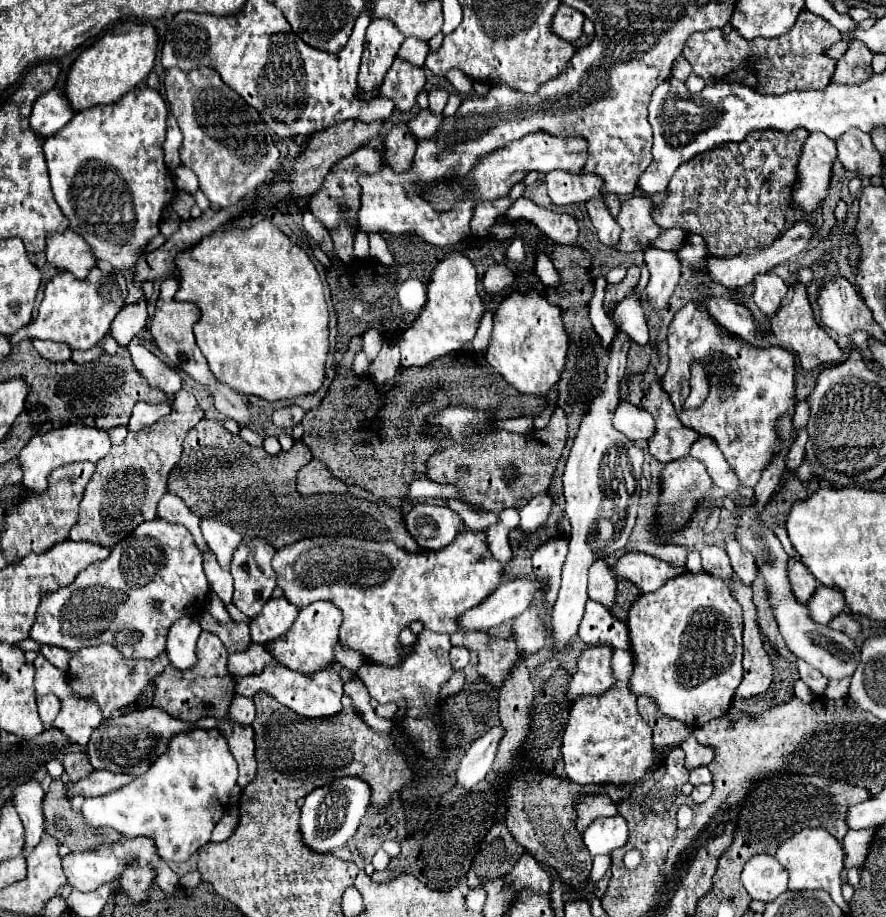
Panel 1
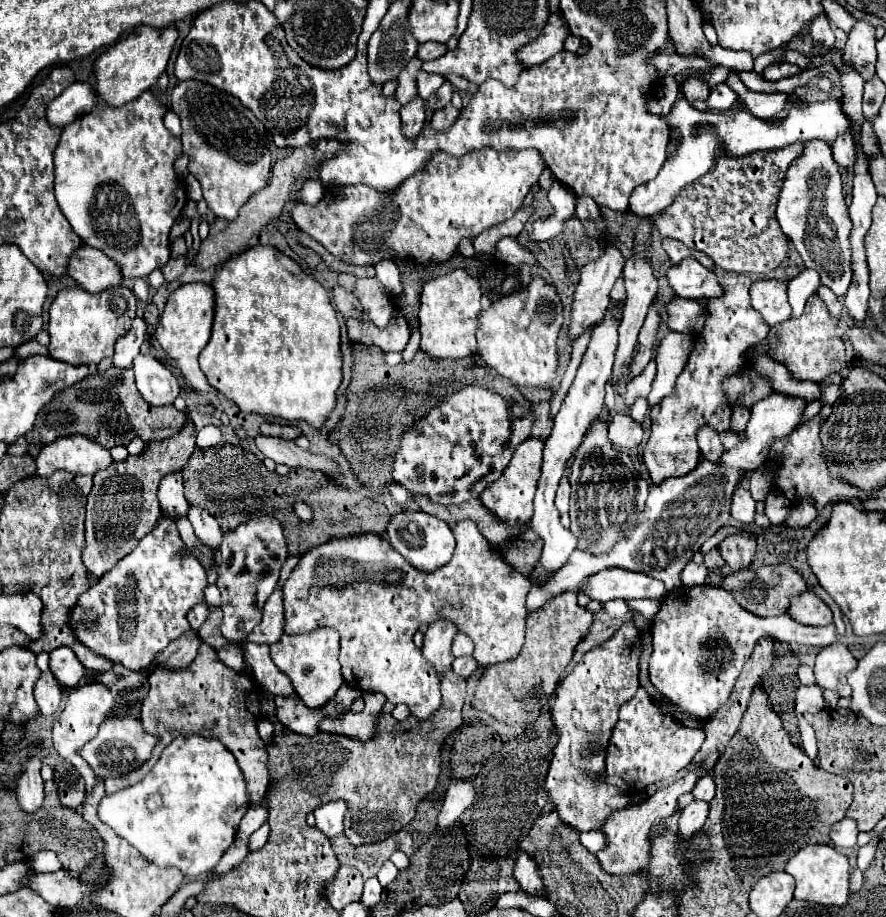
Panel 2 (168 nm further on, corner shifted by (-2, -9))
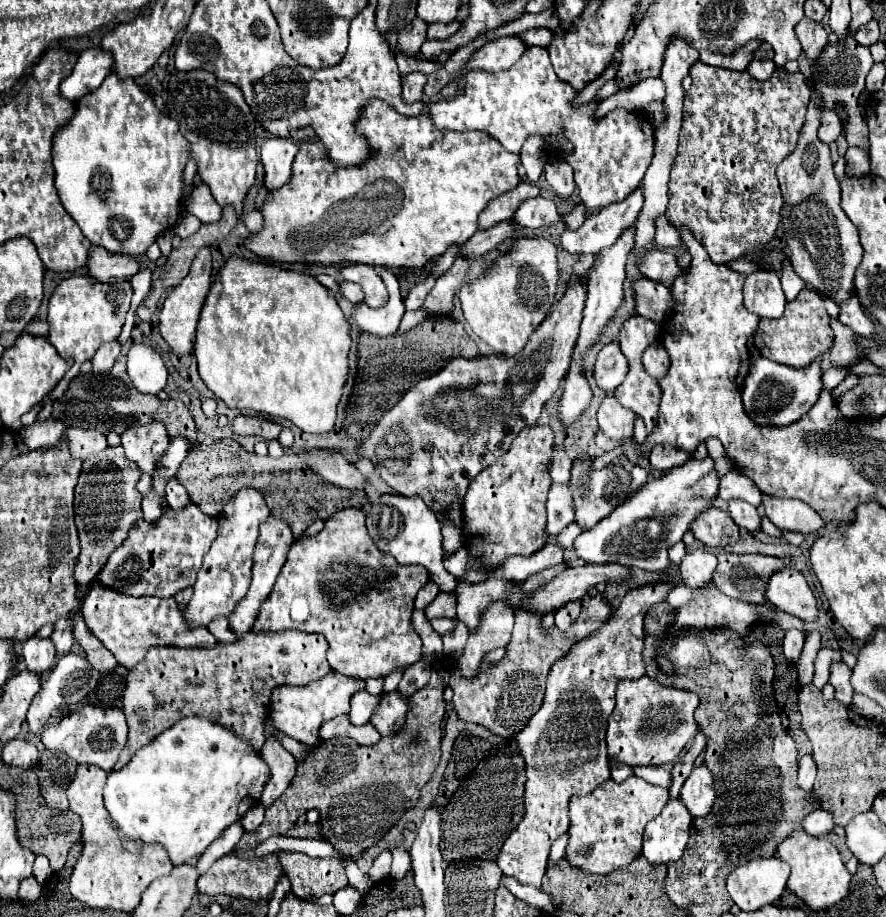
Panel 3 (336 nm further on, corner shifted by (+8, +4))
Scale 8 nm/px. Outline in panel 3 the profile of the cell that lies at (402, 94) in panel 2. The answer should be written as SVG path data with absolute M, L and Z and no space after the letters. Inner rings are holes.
M413 20L409 24L409 28L401 30L399 32L399 40L397 40L397 46L401 48L401 54L405 56L417 56L423 40L425 40L425 28L427 24L423 20Z

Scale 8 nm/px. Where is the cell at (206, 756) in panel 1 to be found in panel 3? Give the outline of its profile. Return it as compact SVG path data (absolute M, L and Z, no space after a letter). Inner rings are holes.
M193 716L175 722L141 748L127 766L109 772L103 788L103 802L111 820L127 838L145 844L161 844L175 866L195 866L201 852L205 852L227 826L241 820L243 814L259 802L265 778L269 778L269 768L251 744L219 724Z

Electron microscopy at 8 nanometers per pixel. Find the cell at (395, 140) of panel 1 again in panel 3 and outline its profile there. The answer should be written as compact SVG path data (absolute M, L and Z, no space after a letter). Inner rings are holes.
M407 76L403 80L403 92L401 92L401 98L405 104L411 104L411 102L419 102L423 98L423 84L425 84L425 76Z

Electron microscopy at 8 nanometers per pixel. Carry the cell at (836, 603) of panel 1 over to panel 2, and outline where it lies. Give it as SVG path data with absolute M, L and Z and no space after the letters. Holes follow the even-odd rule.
M803 591L799 597L793 597L787 613L801 625L823 627L823 625L833 623L831 609L813 591Z

